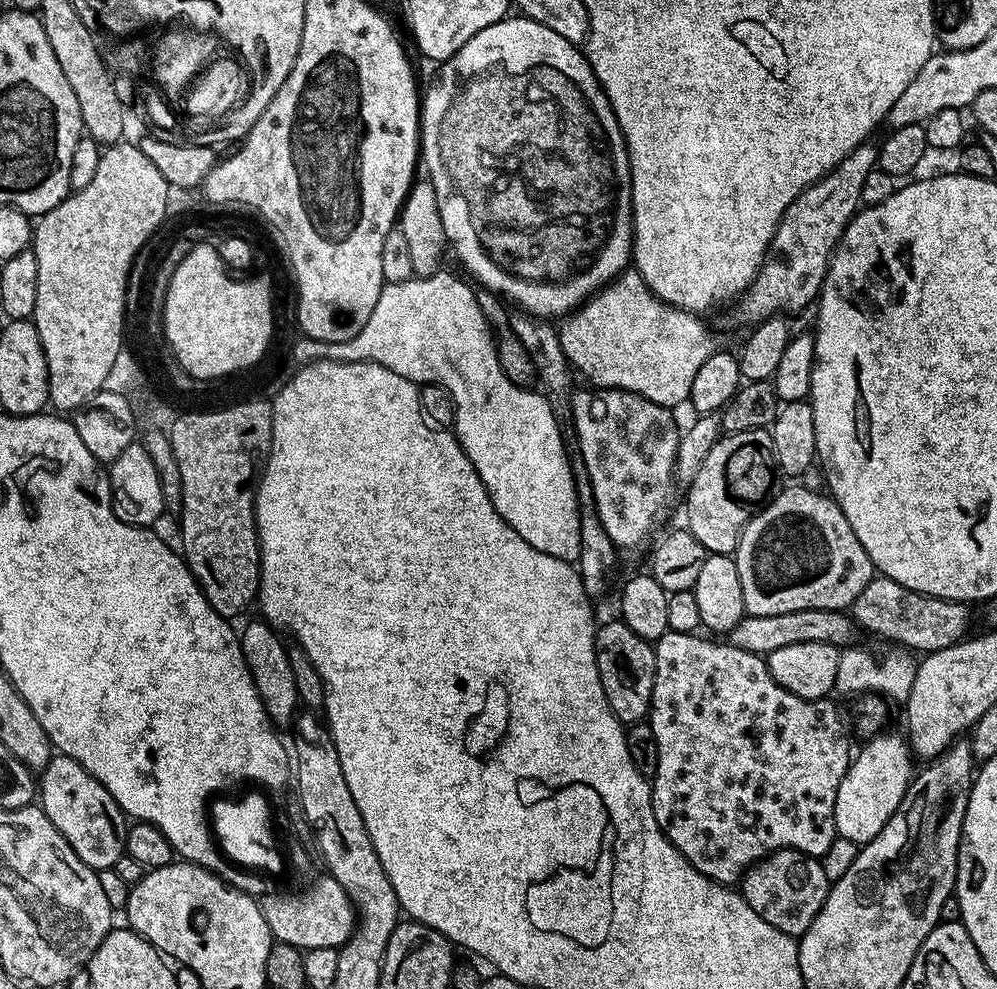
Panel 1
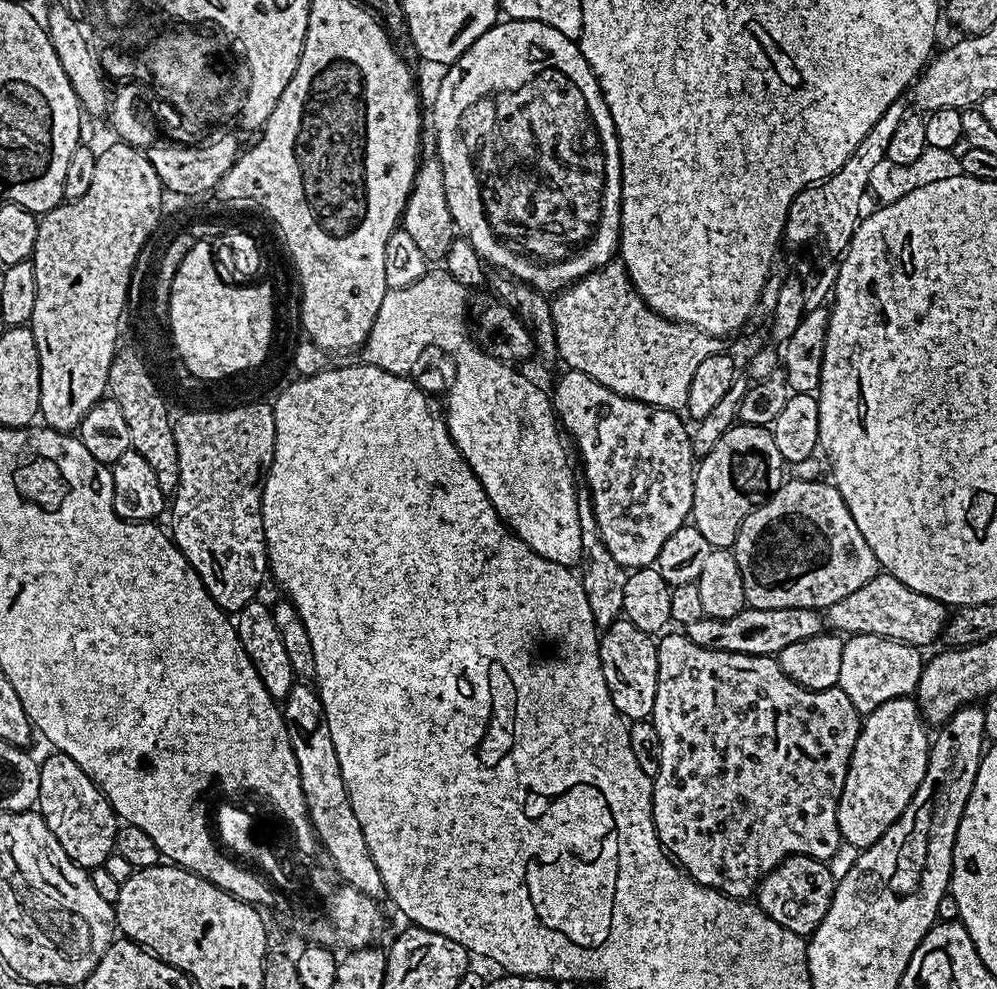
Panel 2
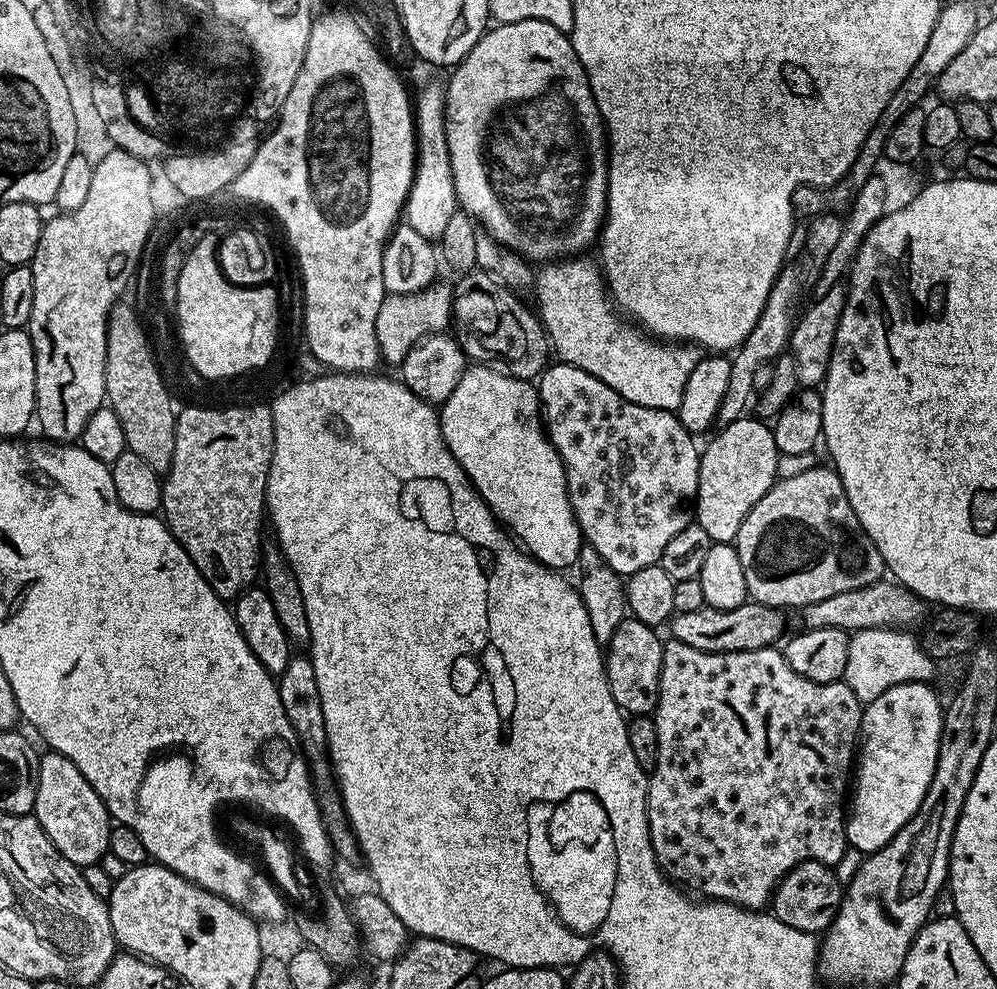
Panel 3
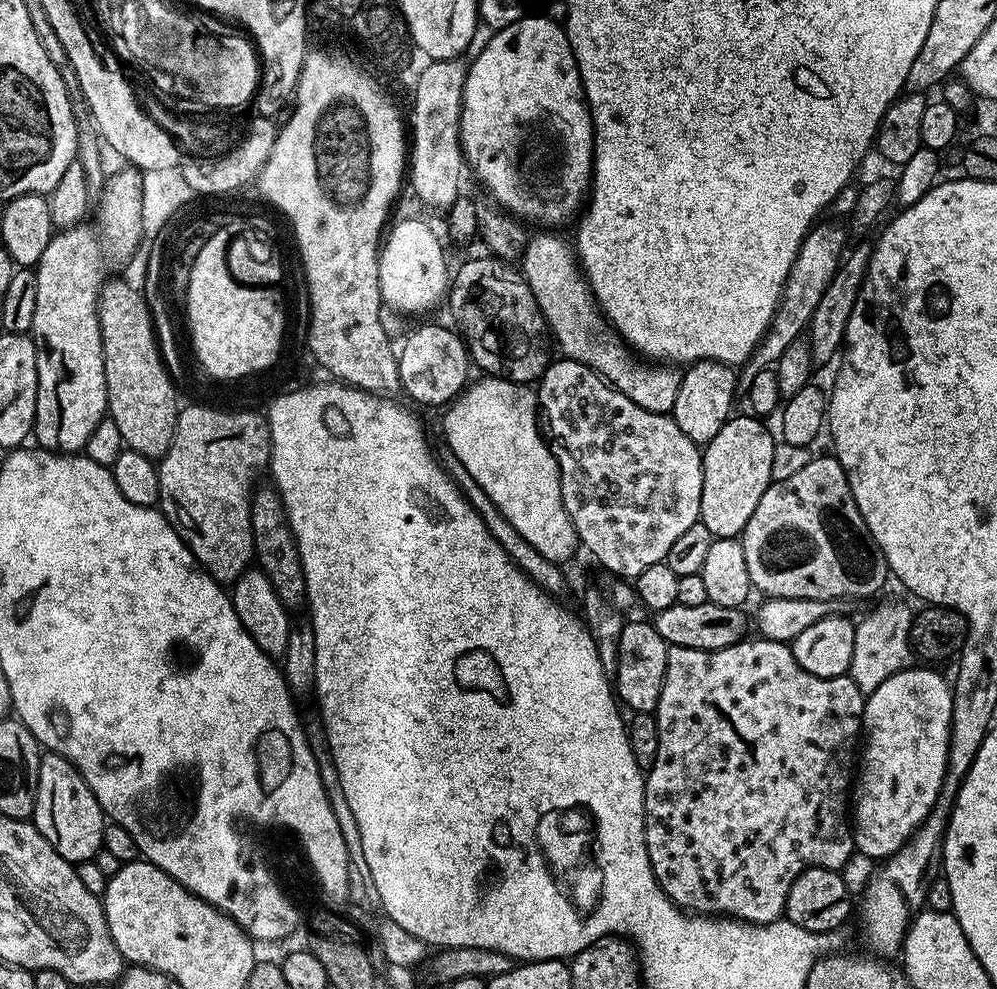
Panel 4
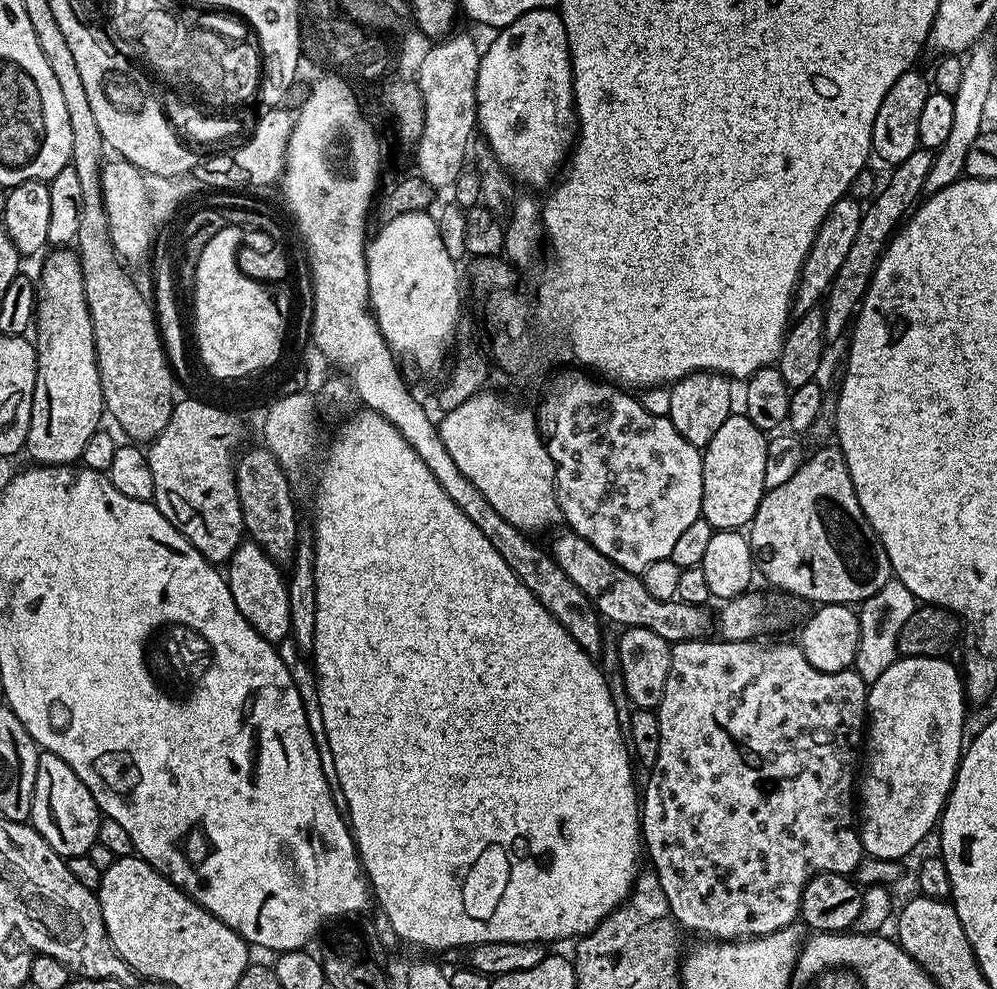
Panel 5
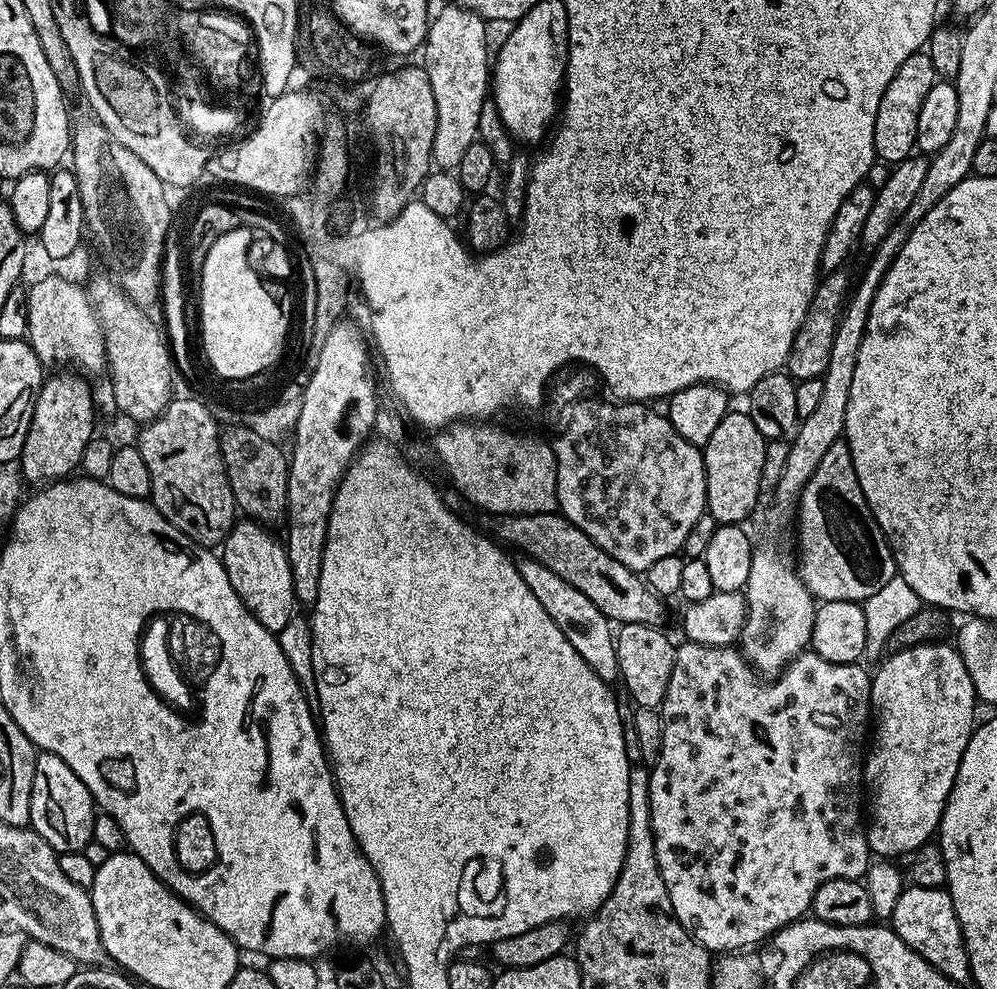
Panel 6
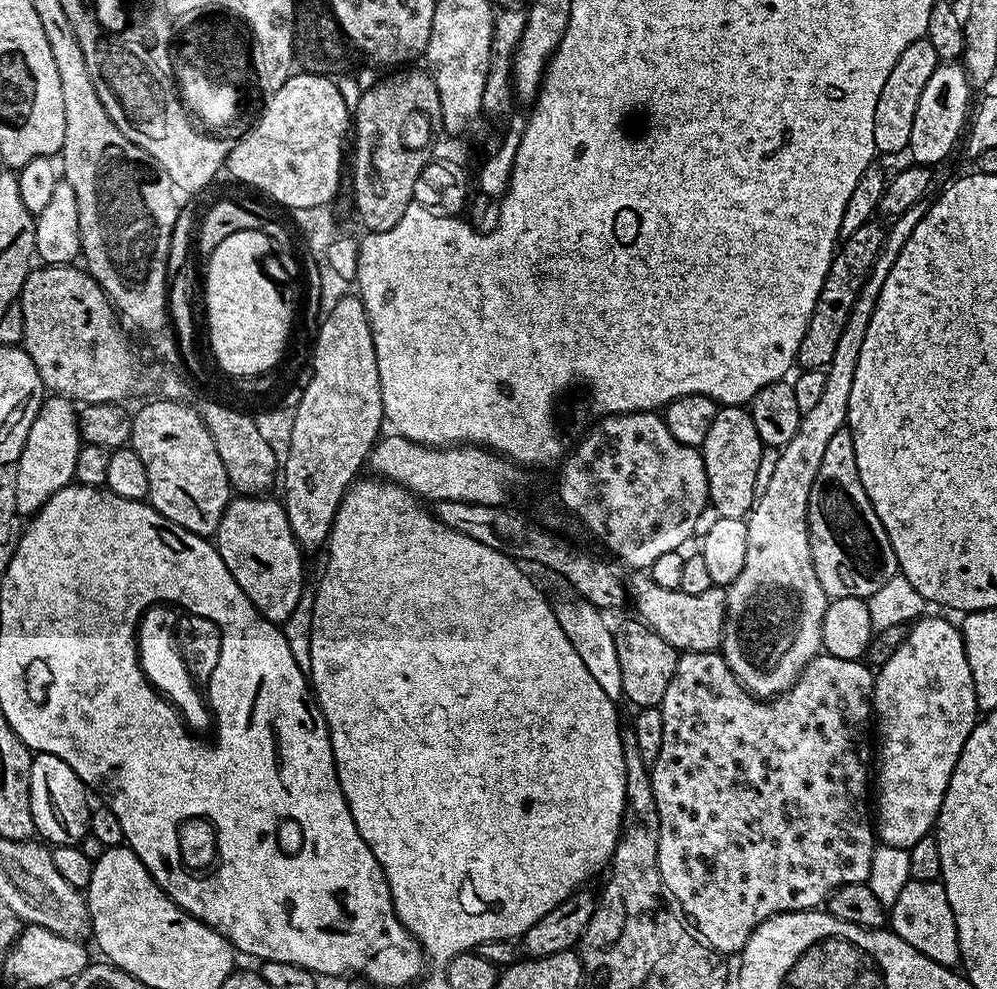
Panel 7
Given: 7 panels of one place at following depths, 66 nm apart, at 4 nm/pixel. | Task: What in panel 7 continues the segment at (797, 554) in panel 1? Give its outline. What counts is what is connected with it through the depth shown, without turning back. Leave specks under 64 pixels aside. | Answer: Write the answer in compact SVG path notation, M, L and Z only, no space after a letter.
M847 426L830 438L818 478L814 478L808 503L808 537L814 574L818 574L818 582L829 598L867 598L898 575L894 546L890 546L890 538L878 522L866 490L862 490L854 438Z

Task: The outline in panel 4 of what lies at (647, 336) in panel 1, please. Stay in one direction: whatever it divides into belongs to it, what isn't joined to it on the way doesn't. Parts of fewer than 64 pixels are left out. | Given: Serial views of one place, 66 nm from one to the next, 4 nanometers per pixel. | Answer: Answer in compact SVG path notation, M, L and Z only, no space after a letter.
M552 230L537 231L540 233L527 241L522 255L522 273L541 308L555 347L556 344L560 347L559 355L592 368L612 387L626 394L630 402L638 402L642 410L671 413L674 398L678 395L681 373L672 366L645 362L619 336L610 331L592 291L588 288L588 281L574 255L573 247L569 241L567 244L562 237L548 231Z

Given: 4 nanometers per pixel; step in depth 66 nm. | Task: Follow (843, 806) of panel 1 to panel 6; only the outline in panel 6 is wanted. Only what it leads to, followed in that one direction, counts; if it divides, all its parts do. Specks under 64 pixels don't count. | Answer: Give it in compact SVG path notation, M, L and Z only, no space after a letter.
M951 643L919 644L913 648L903 648L901 652L893 652L887 658L889 660L885 659L872 676L870 712L874 717L876 741L873 744L871 741L864 762L864 784L867 795L868 792L872 795L870 827L867 829L869 849L877 857L896 858L894 856L907 857L937 835L948 795L962 762L962 754L977 723L978 699L970 674Z

